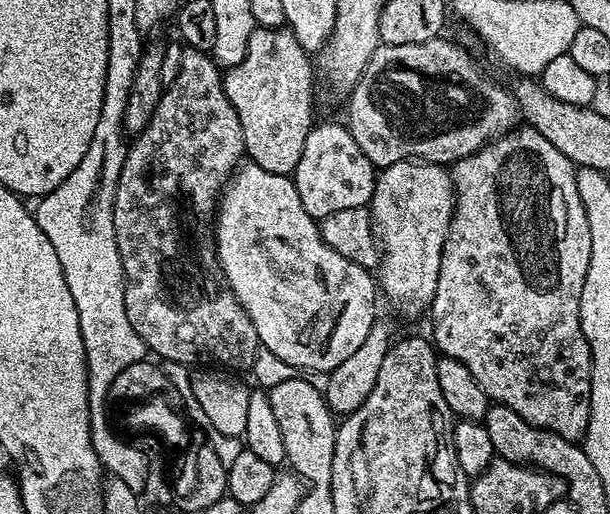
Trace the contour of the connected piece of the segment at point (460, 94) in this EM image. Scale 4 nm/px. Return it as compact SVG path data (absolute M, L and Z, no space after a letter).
M444 38L418 41L414 45L383 44L370 57L362 77L358 77L351 95L347 96L346 126L373 167L383 169L403 159L451 165L481 151L493 139L517 126L518 108L511 90L480 75L468 75L467 53Z

